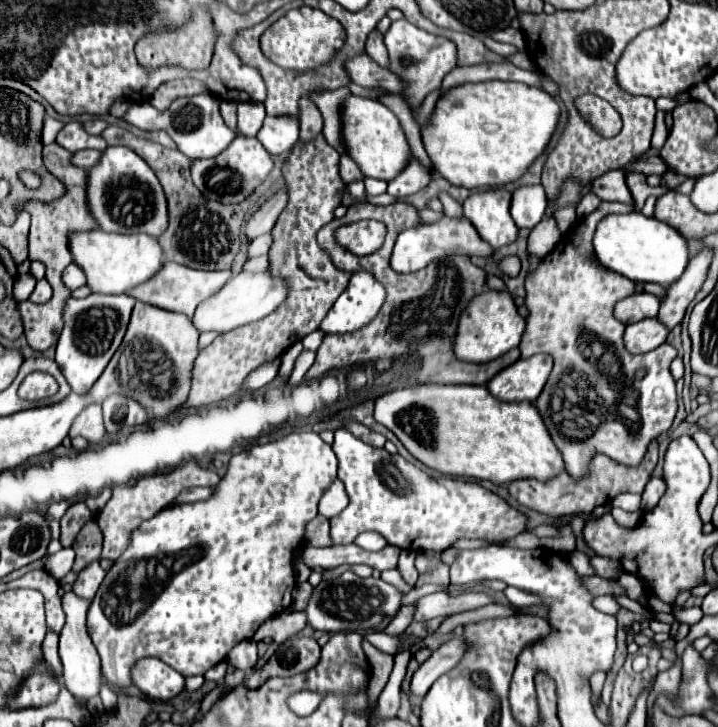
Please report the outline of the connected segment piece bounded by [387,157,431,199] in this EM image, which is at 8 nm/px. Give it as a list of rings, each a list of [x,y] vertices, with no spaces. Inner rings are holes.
[[[411,157],[409,165],[405,165],[405,169],[389,181],[389,189],[387,193],[397,197],[397,199],[403,199],[407,195],[413,195],[417,191],[421,191],[423,187],[427,187],[431,181],[431,169],[423,167],[417,157]]]

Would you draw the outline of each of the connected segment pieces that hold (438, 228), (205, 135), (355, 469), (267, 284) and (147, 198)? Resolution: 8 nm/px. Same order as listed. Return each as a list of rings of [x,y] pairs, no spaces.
[[[443,217],[441,221],[437,221],[433,225],[421,223],[413,229],[403,231],[395,241],[389,265],[397,273],[413,273],[413,271],[419,271],[421,267],[425,267],[429,261],[433,261],[437,257],[447,257],[447,255],[455,255],[455,253],[457,255],[467,255],[467,257],[473,257],[473,255],[491,257],[493,247],[477,235],[473,225],[465,217],[461,217],[461,219]]]
[[[201,93],[193,97],[177,97],[165,111],[157,111],[149,103],[135,103],[129,105],[123,119],[143,131],[165,131],[175,143],[181,153],[189,159],[207,159],[219,155],[235,137],[237,133],[231,131],[219,113],[219,97],[213,93]]]
[[[343,427],[335,431],[333,451],[339,459],[339,479],[349,495],[347,509],[331,519],[335,545],[353,543],[363,531],[377,531],[389,545],[399,549],[445,551],[457,539],[503,541],[523,533],[527,527],[523,513],[511,509],[505,499],[481,485],[444,475],[427,475],[401,455],[371,447]]]
[[[239,273],[239,275],[233,275],[227,285],[223,285],[215,295],[211,295],[209,299],[205,299],[191,323],[195,325],[195,329],[199,333],[205,333],[205,331],[215,331],[215,333],[227,333],[235,327],[241,327],[241,325],[247,325],[247,323],[253,323],[253,321],[259,321],[261,317],[267,317],[273,309],[277,309],[281,305],[281,301],[285,299],[285,283],[281,279],[275,279],[267,273]]]
[[[107,147],[99,163],[87,171],[87,207],[99,229],[109,233],[147,233],[159,237],[167,225],[165,193],[151,167],[131,149]]]

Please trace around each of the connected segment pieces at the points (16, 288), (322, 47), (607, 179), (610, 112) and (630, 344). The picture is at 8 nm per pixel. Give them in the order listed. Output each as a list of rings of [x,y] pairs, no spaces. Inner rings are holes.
[[[19,275],[17,281],[15,281],[15,285],[13,285],[13,297],[15,297],[15,301],[19,303],[19,301],[29,299],[29,295],[33,293],[33,289],[35,289],[35,279],[31,275]]]
[[[302,6],[288,11],[263,33],[261,51],[273,63],[277,63],[285,69],[309,71],[309,69],[315,69],[328,63],[335,55],[335,51],[341,49],[343,41],[345,41],[345,31],[337,19],[331,19],[329,15],[325,15],[319,9]]]
[[[619,169],[605,173],[601,177],[595,177],[591,181],[591,193],[595,193],[603,201],[619,201],[619,203],[633,205],[631,193],[625,185],[625,173]]]
[[[581,95],[575,99],[575,107],[593,129],[603,129],[603,137],[610,138],[621,131],[621,117],[601,97]]]
[[[657,319],[639,321],[637,325],[627,325],[623,333],[625,349],[633,355],[643,355],[665,343],[667,333],[669,331],[665,331],[665,327]]]

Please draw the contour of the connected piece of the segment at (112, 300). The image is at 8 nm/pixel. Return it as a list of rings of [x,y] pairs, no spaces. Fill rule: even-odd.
[[[87,295],[85,299],[67,299],[63,307],[63,331],[57,343],[57,365],[77,395],[85,395],[99,379],[109,359],[117,351],[135,299],[129,295]]]

